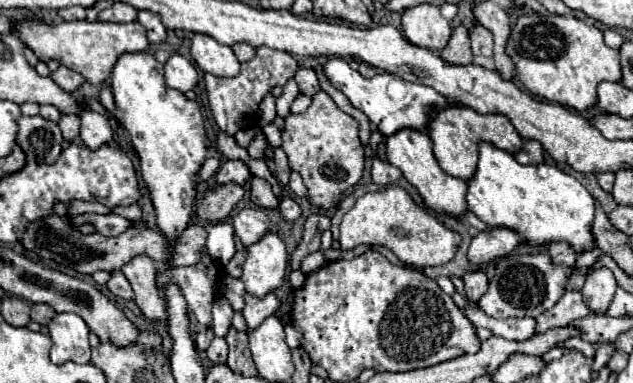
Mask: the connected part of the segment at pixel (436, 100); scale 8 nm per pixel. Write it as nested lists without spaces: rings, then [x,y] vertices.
[[[329,59],[323,65],[323,73],[335,89],[339,89],[341,93],[347,95],[347,99],[353,103],[353,107],[361,109],[369,117],[369,121],[373,121],[379,127],[379,131],[385,137],[393,135],[395,131],[399,131],[403,127],[425,131],[429,117],[435,115],[431,107],[449,105],[449,101],[443,95],[439,95],[435,89],[405,81],[405,79],[391,75],[391,73],[377,73],[375,77],[365,79],[357,71],[353,71],[343,59]]]

